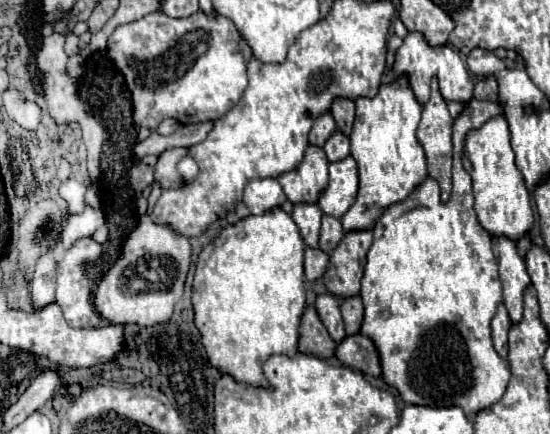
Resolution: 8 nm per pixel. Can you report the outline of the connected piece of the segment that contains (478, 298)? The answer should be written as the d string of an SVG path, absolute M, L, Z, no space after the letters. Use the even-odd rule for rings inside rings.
M477 98L467 102L453 124L453 192L449 202L441 204L439 184L433 178L427 178L407 200L389 206L375 224L375 238L369 248L367 266L361 280L361 298L365 304L361 334L371 338L379 352L385 384L395 388L405 404L429 408L459 406L469 418L499 402L511 380L509 364L495 352L489 328L497 304L501 302L501 282L495 270L491 238L477 222L473 210L471 176L461 164L467 134L499 114L503 114L503 106L499 102Z

